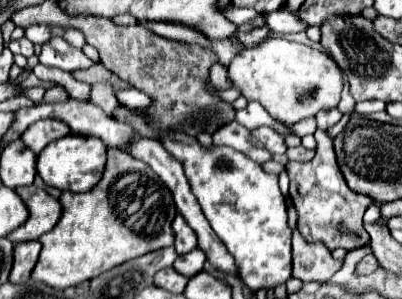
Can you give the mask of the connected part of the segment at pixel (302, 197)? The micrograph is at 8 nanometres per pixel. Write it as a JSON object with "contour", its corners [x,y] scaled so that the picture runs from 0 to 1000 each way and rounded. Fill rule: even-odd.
{"contour":[[[791,431],[781,458],[791,472],[781,532],[766,545],[711,552],[711,572],[721,592],[721,659],[741,706],[741,773],[751,779],[761,806],[806,806],[821,833],[856,826],[871,839],[886,826],[905,826],[920,793],[900,753],[900,719],[920,686],[945,686],[945,679],[935,679],[930,666],[910,652],[881,645],[861,619],[841,565],[841,545],[831,538],[826,472],[811,452],[811,438]]]}

